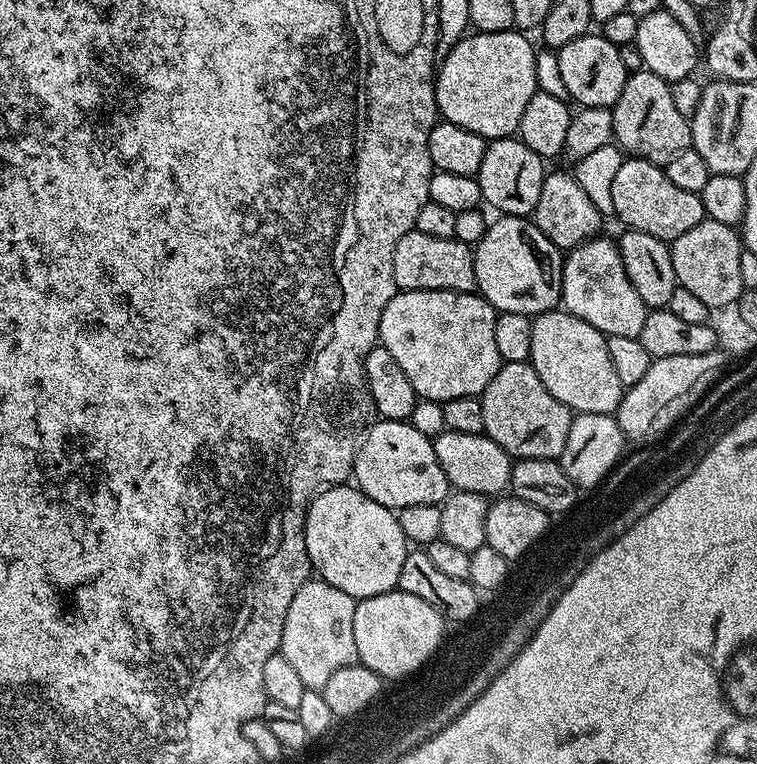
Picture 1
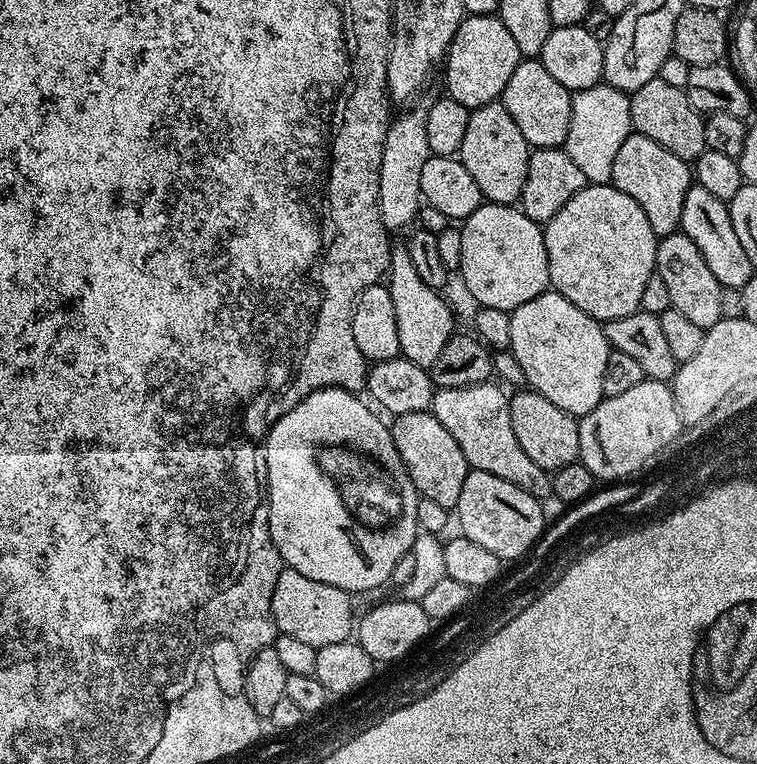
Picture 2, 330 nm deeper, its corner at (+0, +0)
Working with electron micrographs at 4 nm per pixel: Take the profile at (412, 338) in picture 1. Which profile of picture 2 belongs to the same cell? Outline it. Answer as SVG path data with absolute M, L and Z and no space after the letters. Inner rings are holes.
M396 252L396 264L391 261L388 263L386 287L390 290L390 298L394 298L394 314L398 314L400 355L418 366L431 369L434 358L438 358L442 346L446 346L446 342L454 334L451 306L440 297L441 293L437 289L426 286L426 282L422 282L422 278L418 278L418 274L414 270L414 262L410 262L410 256L404 256L404 252Z

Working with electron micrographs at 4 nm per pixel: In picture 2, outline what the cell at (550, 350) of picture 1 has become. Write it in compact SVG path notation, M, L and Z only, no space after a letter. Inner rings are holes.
M549 290L512 309L510 342L510 354L518 358L518 366L522 366L531 391L542 394L554 402L554 406L579 418L604 399L602 377L606 375L606 358L610 351L604 325L578 310L561 292Z

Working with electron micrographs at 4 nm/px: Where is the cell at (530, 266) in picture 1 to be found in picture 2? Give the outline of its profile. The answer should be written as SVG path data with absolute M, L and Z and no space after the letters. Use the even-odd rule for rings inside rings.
M481 203L474 214L470 214L462 222L462 262L458 275L464 279L468 292L482 308L497 308L506 313L522 306L522 302L530 302L530 298L538 298L542 293L549 291L548 255L544 241L544 229L534 223L519 207L511 204Z

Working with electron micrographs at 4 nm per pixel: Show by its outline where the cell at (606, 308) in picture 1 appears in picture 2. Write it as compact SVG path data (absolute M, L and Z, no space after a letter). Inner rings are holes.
M588 184L554 218L543 225L546 254L548 255L548 278L551 287L561 292L578 310L590 314L598 321L626 318L626 314L637 311L642 302L642 289L646 286L646 278L656 271L656 245L658 237L650 230L650 222L646 214L642 214L642 206L630 198L630 194L622 194L622 190L613 188L611 184Z

